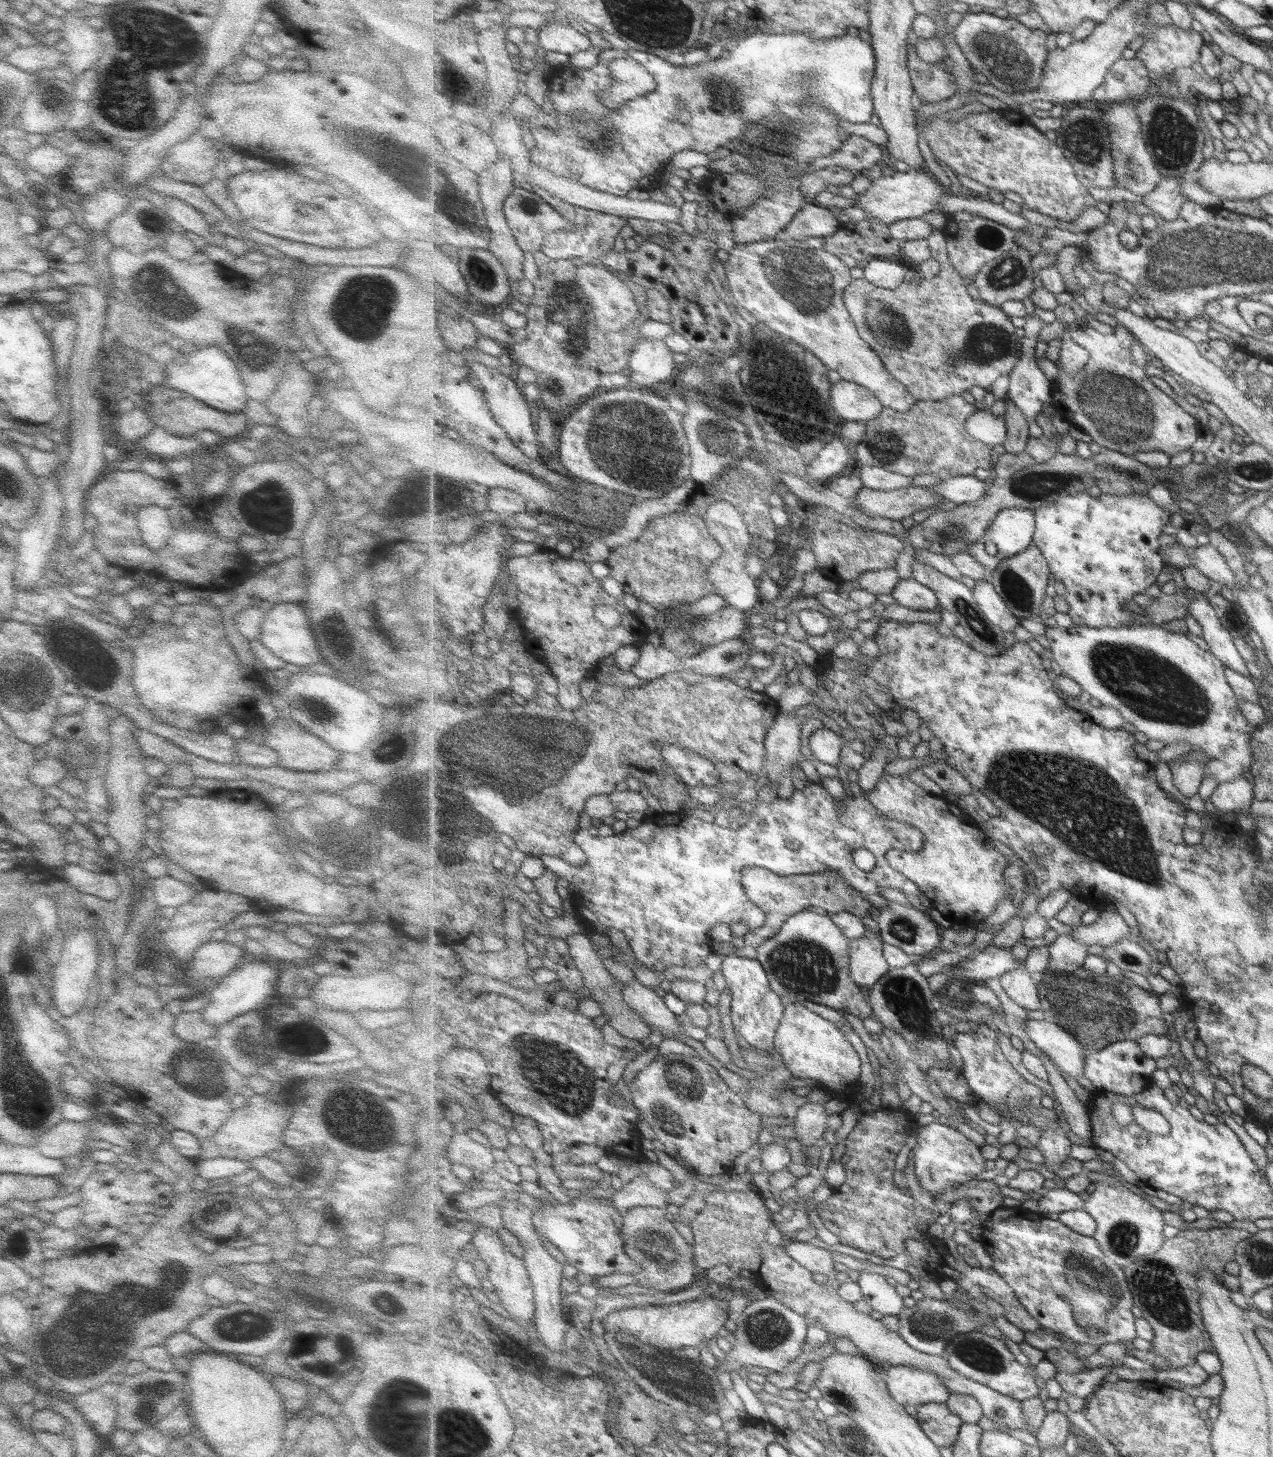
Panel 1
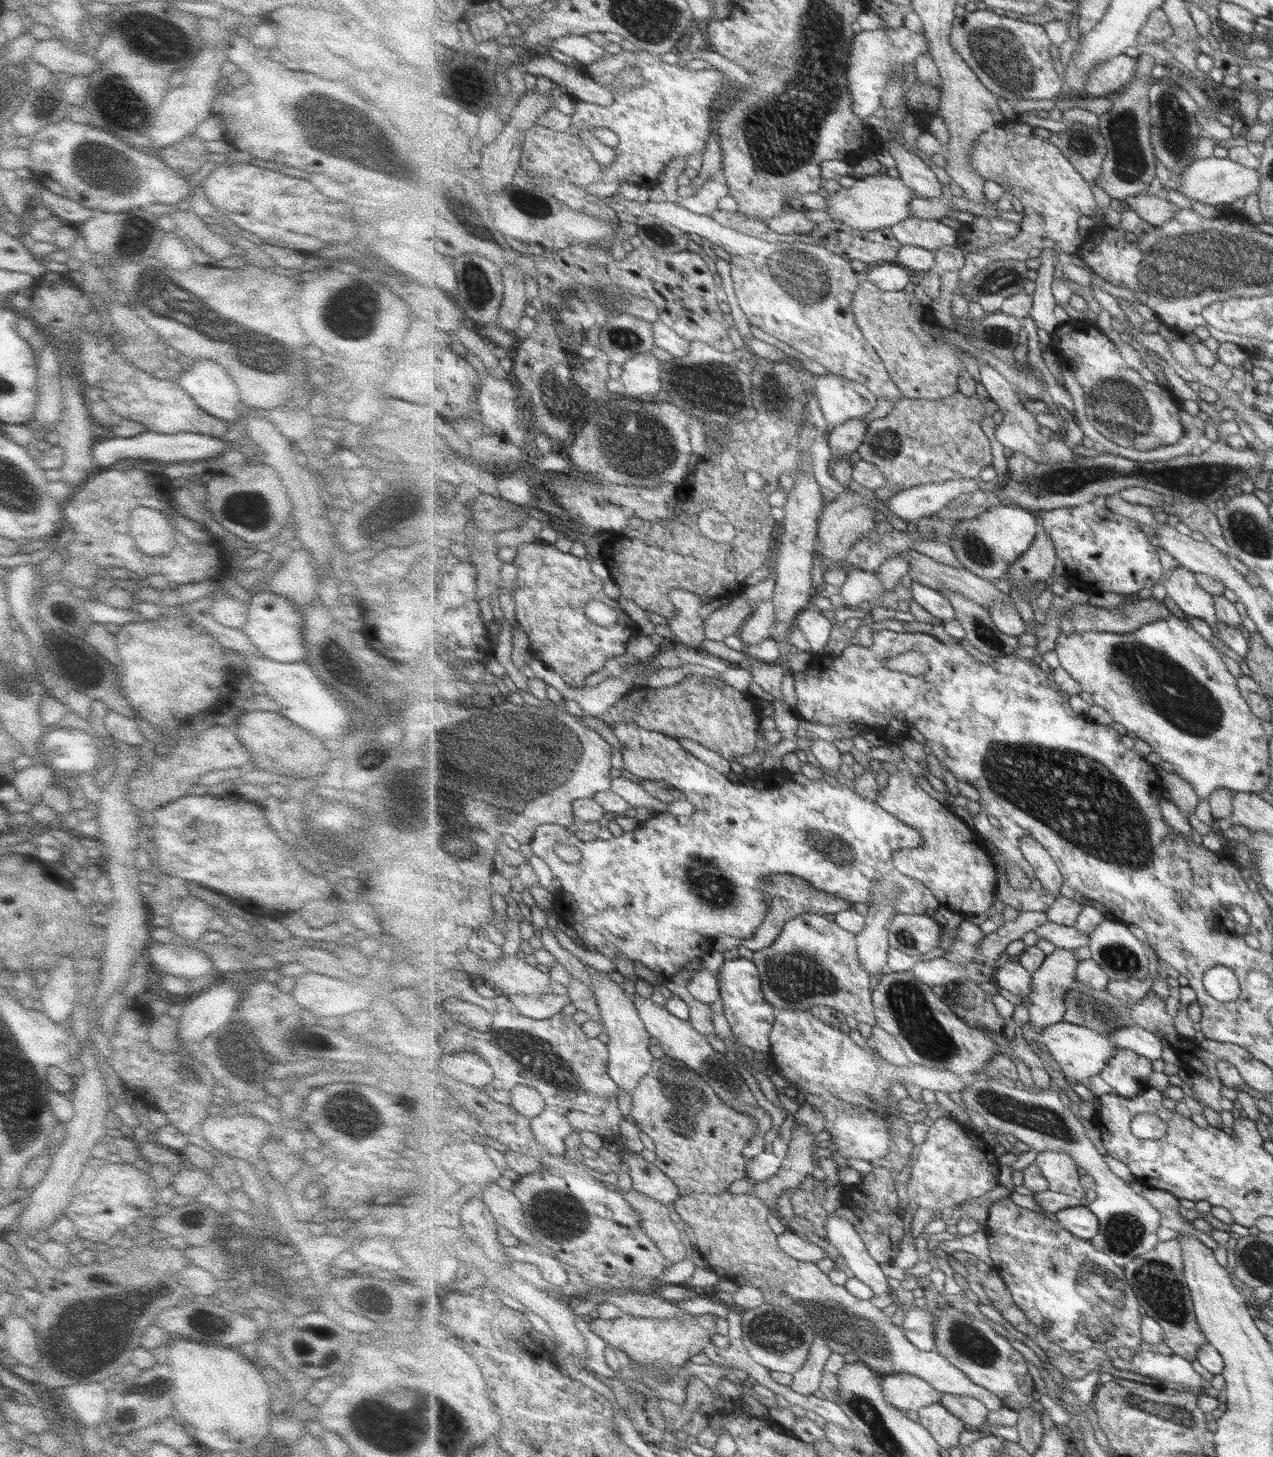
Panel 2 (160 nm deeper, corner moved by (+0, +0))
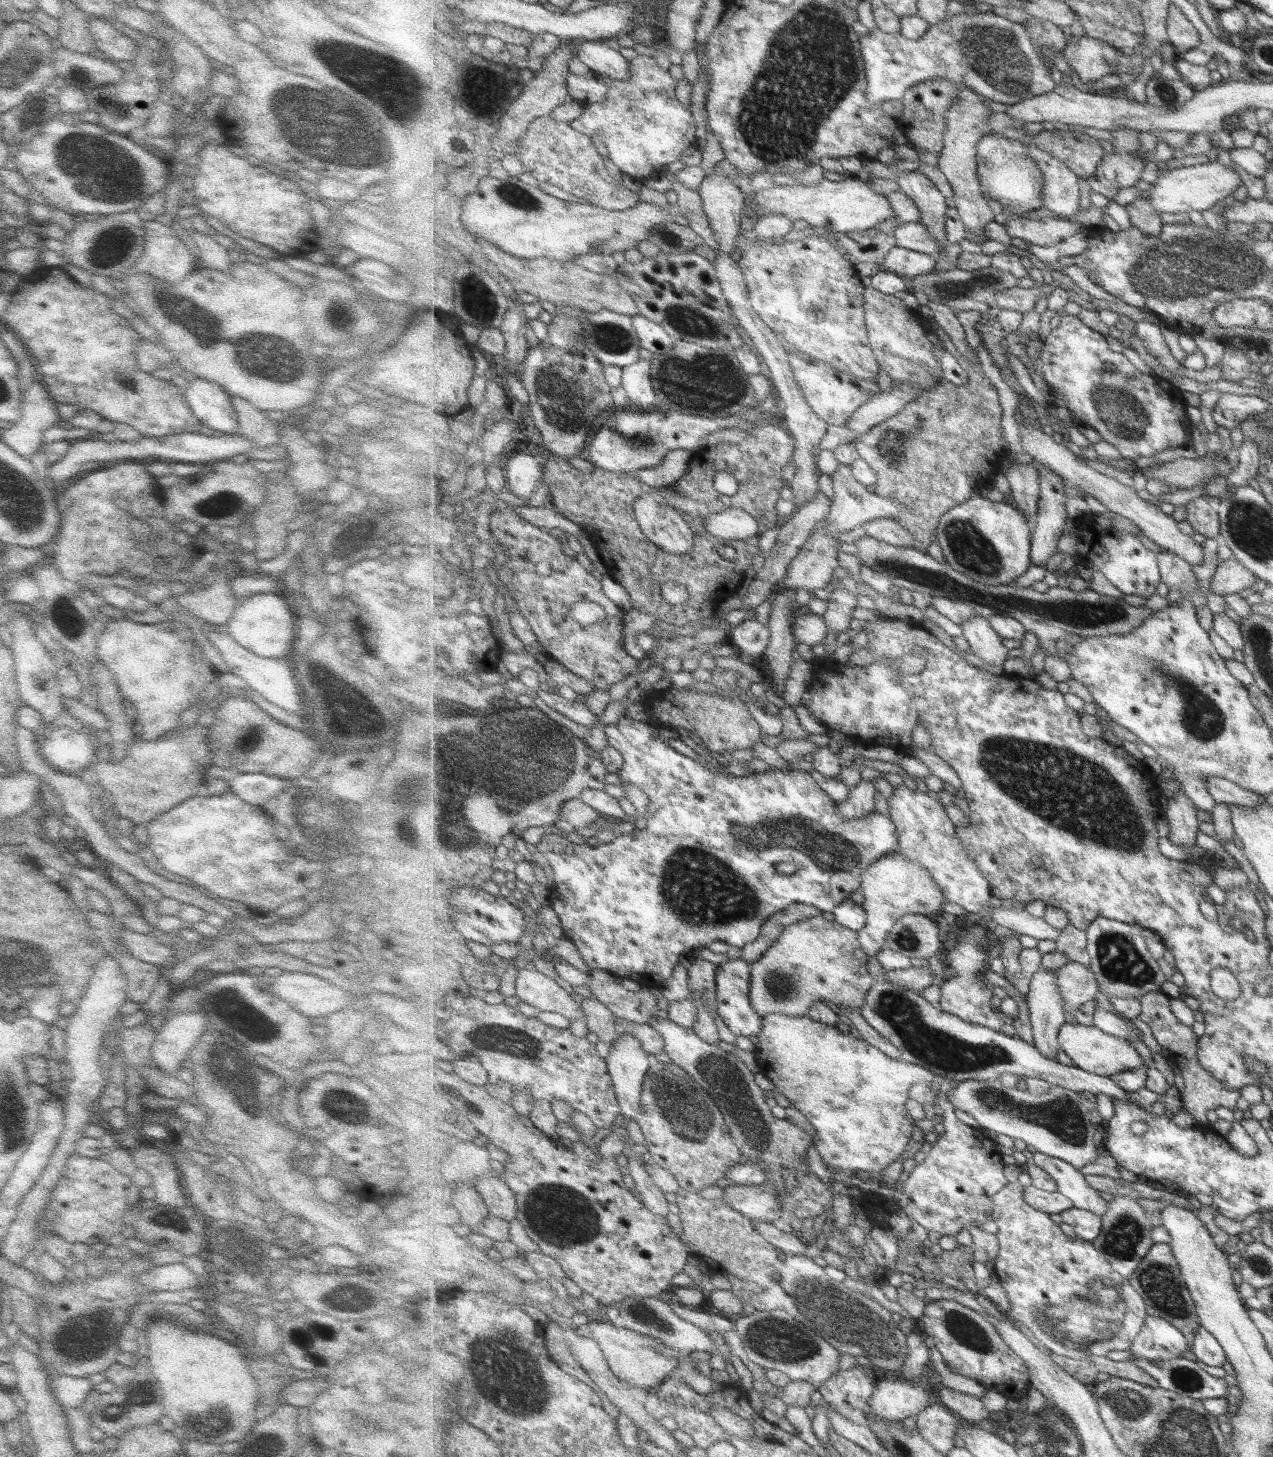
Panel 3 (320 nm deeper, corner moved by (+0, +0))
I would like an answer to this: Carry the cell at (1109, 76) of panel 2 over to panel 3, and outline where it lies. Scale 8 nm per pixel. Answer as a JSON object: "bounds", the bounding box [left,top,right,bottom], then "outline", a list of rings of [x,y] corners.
{"bounds":[1063,35,1121,85],"outline":[[[1087,35],[1071,37],[1063,53],[1068,66],[1086,85],[1103,76],[1115,77],[1114,70],[1121,54],[1117,47]]]}

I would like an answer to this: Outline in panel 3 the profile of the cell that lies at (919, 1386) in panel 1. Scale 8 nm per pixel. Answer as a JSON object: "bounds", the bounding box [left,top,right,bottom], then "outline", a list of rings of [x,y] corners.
{"bounds":[870,1377,935,1423],"outline":[[[879,1377],[876,1381],[872,1400],[870,1401],[870,1414],[879,1421],[887,1423],[901,1423],[905,1418],[917,1416],[935,1401],[935,1390],[927,1383],[913,1383],[893,1378]]]}

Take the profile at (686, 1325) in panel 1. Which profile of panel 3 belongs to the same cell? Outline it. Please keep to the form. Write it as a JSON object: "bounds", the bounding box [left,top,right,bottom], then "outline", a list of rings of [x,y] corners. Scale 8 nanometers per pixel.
{"bounds":[575,1318,679,1391],"outline":[[[604,1318],[589,1321],[586,1325],[576,1327],[575,1333],[583,1338],[587,1337],[599,1343],[604,1352],[609,1368],[620,1378],[633,1388],[650,1389],[654,1391],[673,1372],[679,1368],[677,1360],[674,1357],[665,1357],[655,1351],[655,1348],[662,1348],[656,1338],[649,1338],[644,1334],[621,1327],[615,1328],[615,1325]]]}

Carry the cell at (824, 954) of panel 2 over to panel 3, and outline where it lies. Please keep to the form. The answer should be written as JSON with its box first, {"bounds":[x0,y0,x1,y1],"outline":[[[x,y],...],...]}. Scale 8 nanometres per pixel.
{"bounds":[752,916,876,1017],"outline":[[[819,916],[788,926],[769,951],[760,960],[752,963],[752,1007],[763,1017],[771,1013],[799,1016],[807,1015],[811,1005],[817,1001],[829,1000],[838,1007],[843,1005],[860,1011],[869,989],[876,982],[867,972],[867,955],[861,947],[858,931],[851,930],[836,920],[829,921]]]}

